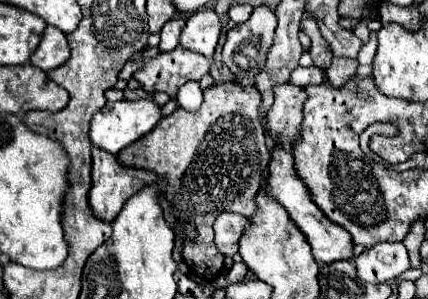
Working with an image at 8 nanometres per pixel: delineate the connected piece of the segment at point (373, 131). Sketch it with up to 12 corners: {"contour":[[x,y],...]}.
{"contour":[[373,123],[361,133],[366,157],[389,167],[369,149],[371,135],[399,135],[393,123]]}

